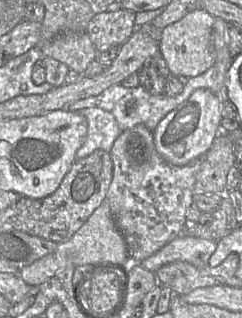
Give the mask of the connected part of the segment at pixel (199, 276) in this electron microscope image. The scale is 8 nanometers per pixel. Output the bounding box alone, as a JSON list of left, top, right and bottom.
[155,262,218,295]

